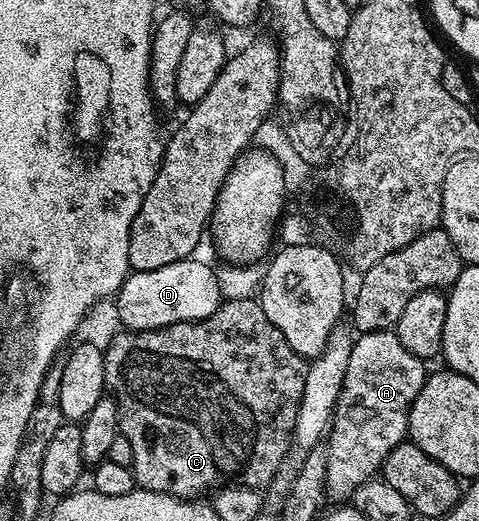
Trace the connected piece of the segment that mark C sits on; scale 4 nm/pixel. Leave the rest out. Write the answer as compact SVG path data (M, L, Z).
M255 297L251 298L229 298L221 304L209 318L197 318L191 322L171 322L169 326L159 328L128 328L123 332L119 332L113 336L113 342L104 350L104 385L107 393L116 402L116 421L118 423L119 433L126 436L126 440L130 440L130 448L134 448L134 460L131 464L131 472L136 477L136 485L141 490L153 490L159 494L173 494L175 498L191 499L193 496L204 496L209 492L215 491L217 488L223 488L229 484L239 484L242 486L251 486L253 488L264 488L269 484L275 483L276 473L280 470L280 465L284 462L284 457L290 454L292 443L292 430L295 428L295 418L298 416L299 404L303 396L304 374L306 369L306 360L298 352L294 352L294 348L290 348L290 344L286 340L286 336L282 336L282 332L278 332L278 328L274 328L274 324L270 324L270 320L266 320L266 312L262 312L259 301Z

